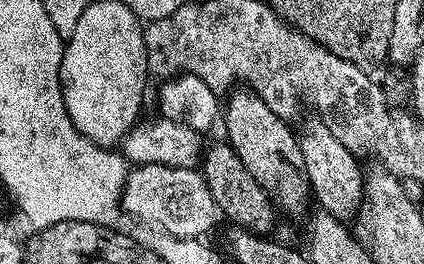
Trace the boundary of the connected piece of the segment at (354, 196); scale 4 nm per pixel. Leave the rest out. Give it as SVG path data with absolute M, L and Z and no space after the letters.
M322 118L311 119L304 129L303 135L298 136L299 162L306 175L310 194L319 202L318 206L328 211L334 219L349 220L351 215L358 212L363 202L364 172L359 172L359 165L355 161L356 156L337 137L331 135L326 122Z

